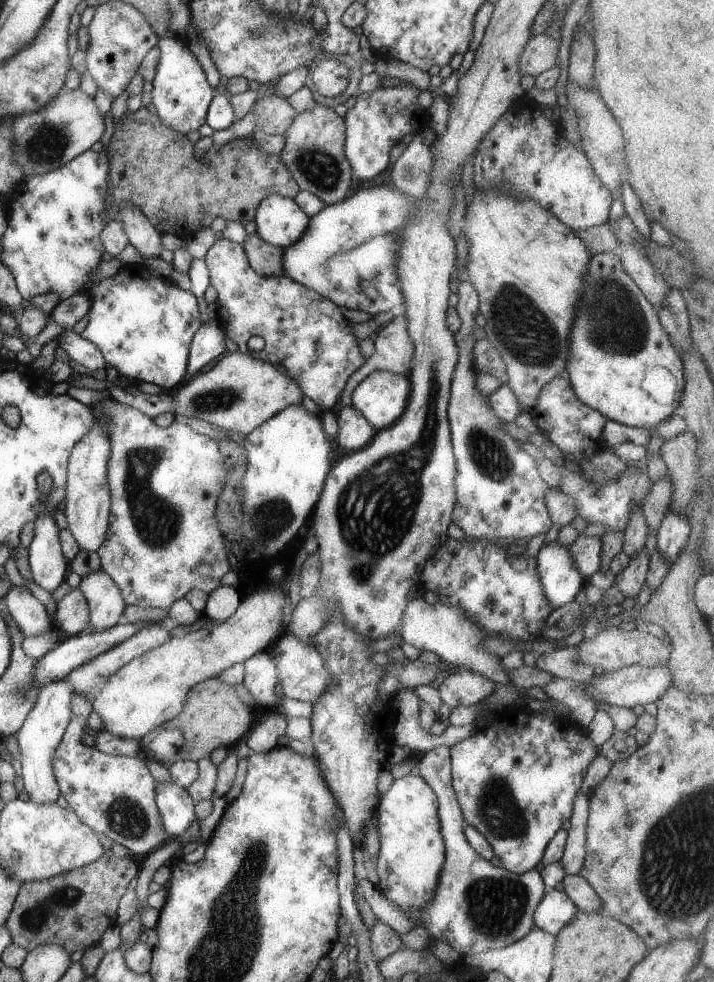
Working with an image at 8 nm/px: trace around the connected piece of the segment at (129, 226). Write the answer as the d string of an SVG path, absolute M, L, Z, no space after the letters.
M128 207L120 211L129 243L146 258L158 258L163 251L162 234L136 207Z

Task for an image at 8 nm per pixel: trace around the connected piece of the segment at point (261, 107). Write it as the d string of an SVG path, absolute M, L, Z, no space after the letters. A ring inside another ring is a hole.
M268 96L254 106L256 130L269 135L284 135L292 126L297 112L284 97Z

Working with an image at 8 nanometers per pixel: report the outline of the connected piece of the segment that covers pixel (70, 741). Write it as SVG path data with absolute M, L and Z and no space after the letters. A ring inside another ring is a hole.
M73 694L73 715L51 758L51 767L61 795L82 824L100 836L126 846L131 850L131 856L148 856L170 840L155 801L157 782L141 756L109 755L95 746L82 743L81 736L86 732L86 720L92 709L93 703L87 698Z

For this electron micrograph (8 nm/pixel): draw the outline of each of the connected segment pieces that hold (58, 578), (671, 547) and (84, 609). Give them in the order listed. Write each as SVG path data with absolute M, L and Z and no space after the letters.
M56 511L40 515L34 521L35 533L30 546L27 548L29 552L29 565L33 576L32 582L35 582L50 593L67 580L67 575L70 572L69 561L63 555L62 547L60 546L59 529L54 520L54 513Z
M669 508L657 530L657 549L670 566L673 565L676 557L687 543L689 534L690 525L687 516Z
M76 587L57 603L55 629L62 635L73 637L89 623L89 606L82 591Z

